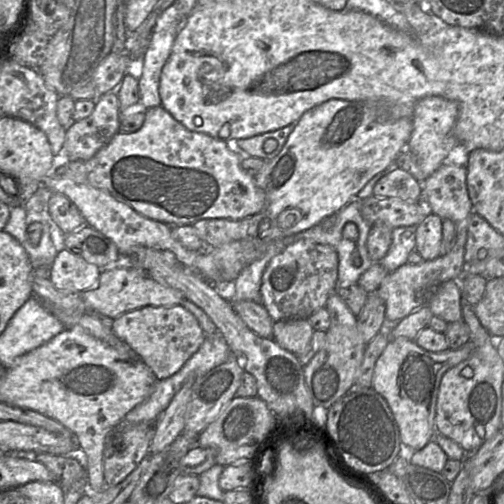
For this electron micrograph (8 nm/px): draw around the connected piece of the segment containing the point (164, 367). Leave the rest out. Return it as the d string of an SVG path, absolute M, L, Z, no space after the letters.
M182 305L145 306L107 321L110 321L113 333L135 351L157 380L178 372L205 340L198 320Z

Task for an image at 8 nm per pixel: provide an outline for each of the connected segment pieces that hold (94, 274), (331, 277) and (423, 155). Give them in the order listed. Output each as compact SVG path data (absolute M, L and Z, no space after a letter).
M65 248L58 252L49 268L49 279L60 291L83 293L97 284L101 273L102 269L98 266Z
M299 240L274 256L267 265L262 276L260 302L274 322L284 319L307 319L316 310L326 306L329 296L335 292L337 277L338 255L333 247L310 240Z
M428 96L419 100L412 115L413 131L406 148L397 156L398 168L412 174L423 183L446 161L451 150L458 144L454 126L458 118L458 104L441 96Z

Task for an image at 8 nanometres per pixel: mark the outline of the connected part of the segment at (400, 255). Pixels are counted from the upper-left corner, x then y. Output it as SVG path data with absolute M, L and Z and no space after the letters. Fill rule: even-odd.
M416 225L400 226L392 230L392 242L387 254L379 261L390 273L407 263L409 254L415 250Z

